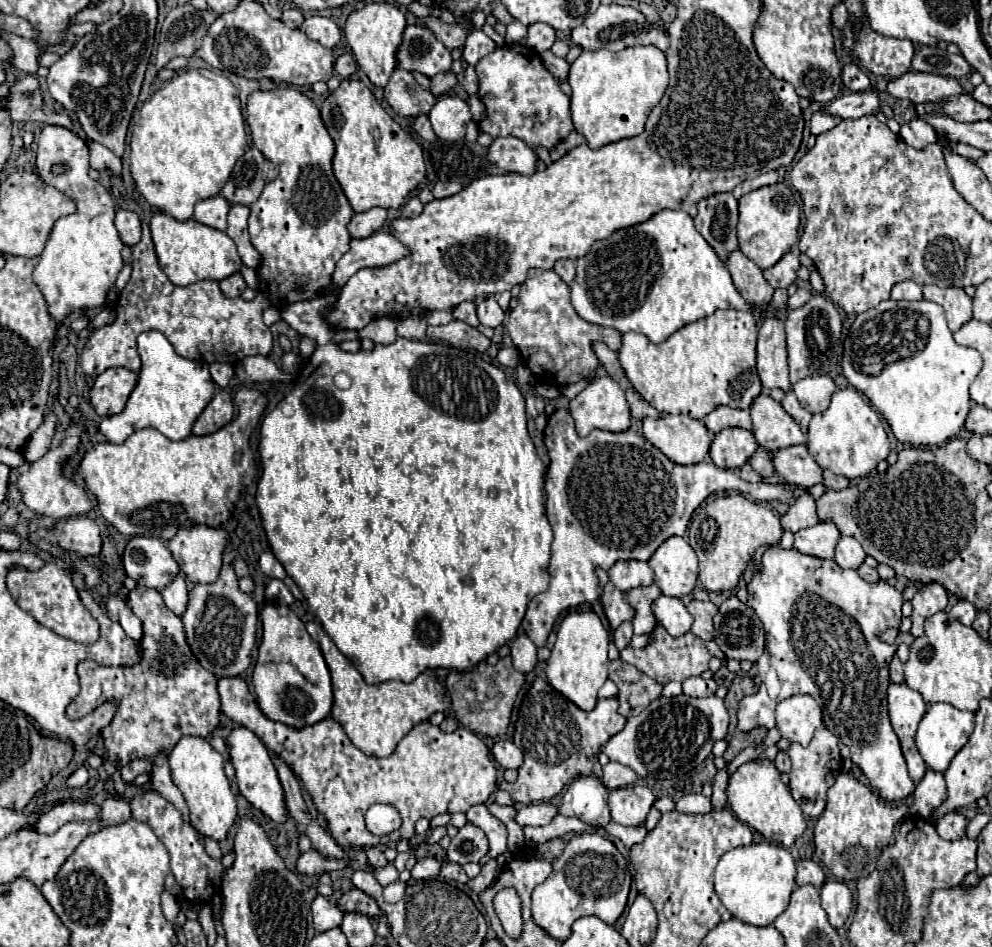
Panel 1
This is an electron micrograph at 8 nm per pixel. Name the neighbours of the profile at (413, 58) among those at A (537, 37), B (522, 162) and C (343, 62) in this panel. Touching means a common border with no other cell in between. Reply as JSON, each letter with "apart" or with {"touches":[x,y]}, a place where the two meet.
{"A":"apart","B":"apart","C":"apart"}

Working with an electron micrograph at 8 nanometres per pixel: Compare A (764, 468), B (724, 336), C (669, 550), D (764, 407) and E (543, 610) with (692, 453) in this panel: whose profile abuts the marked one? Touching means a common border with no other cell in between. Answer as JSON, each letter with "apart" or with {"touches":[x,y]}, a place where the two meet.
{"A":"apart","B":{"touches":[683,414]},"C":"apart","D":"apart","E":{"touches":[668,457]}}

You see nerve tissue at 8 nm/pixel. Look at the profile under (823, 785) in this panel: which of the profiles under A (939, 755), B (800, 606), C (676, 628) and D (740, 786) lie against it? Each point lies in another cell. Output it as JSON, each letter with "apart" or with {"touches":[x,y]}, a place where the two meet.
{"A":"apart","B":{"touches":[831,731]},"C":"apart","D":{"touches":[796,802]}}

